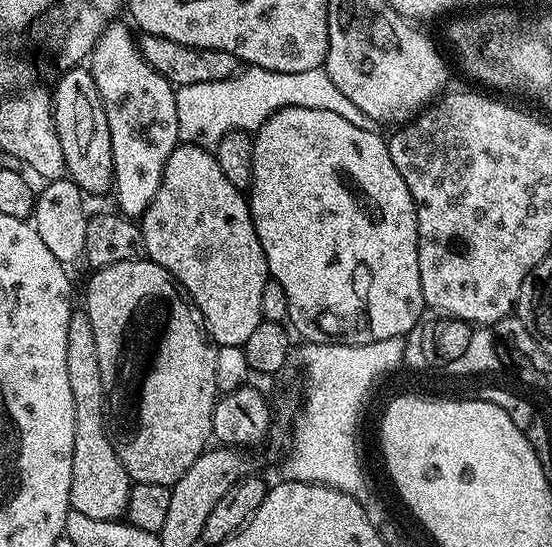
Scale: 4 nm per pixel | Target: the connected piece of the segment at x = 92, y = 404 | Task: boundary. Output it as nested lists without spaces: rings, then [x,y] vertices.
[[[84,311],[73,312],[68,324],[66,372],[70,378],[70,392],[74,394],[74,455],[68,504],[90,519],[114,521],[123,518],[128,512],[133,482],[108,437],[98,347],[94,347],[94,327],[90,327],[90,319]]]

